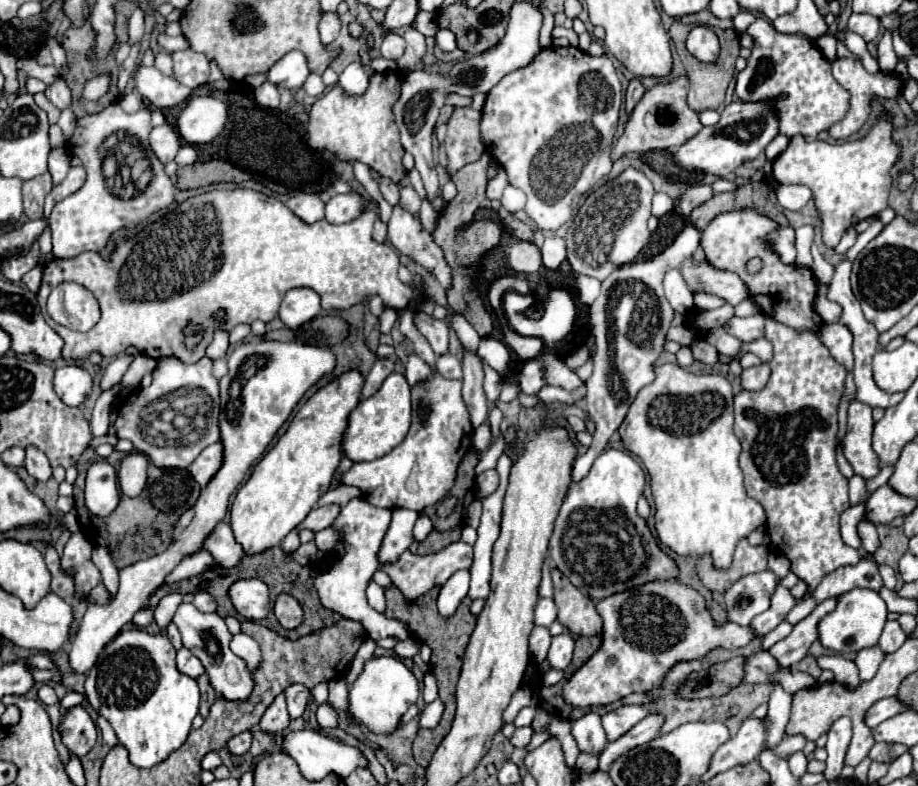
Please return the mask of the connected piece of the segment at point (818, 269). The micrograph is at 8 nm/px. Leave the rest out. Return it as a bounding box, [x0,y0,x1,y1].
[811,244,833,284]

